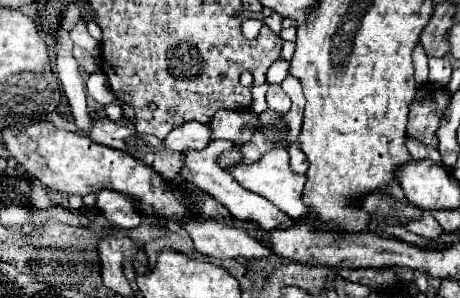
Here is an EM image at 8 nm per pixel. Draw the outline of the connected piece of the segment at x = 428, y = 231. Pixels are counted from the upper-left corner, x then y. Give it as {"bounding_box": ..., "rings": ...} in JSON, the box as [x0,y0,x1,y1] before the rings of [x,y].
{"bounding_box":[406,211,444,237],"rings":[[[422,211],[422,219],[414,219],[414,223],[408,223],[406,227],[412,233],[422,235],[422,237],[438,237],[440,233],[444,233],[444,229],[440,227],[440,223],[428,211]]]}

